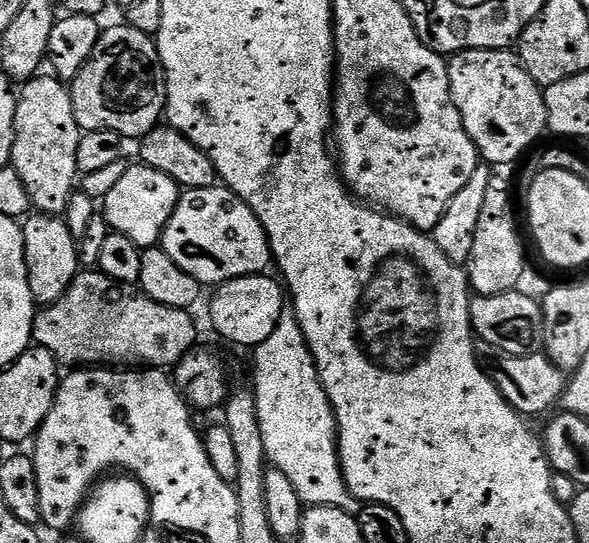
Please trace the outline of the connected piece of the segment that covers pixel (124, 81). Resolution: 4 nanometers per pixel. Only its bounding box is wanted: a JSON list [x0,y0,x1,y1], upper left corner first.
[69,26,165,138]

